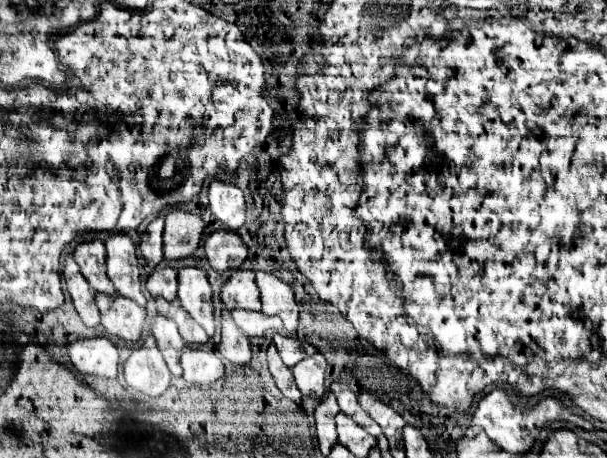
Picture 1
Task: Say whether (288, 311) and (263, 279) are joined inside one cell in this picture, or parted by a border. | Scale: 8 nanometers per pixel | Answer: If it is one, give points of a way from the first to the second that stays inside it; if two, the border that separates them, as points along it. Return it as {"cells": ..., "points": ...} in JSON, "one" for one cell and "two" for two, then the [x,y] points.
{"cells":"one","points":[[278,294]]}

